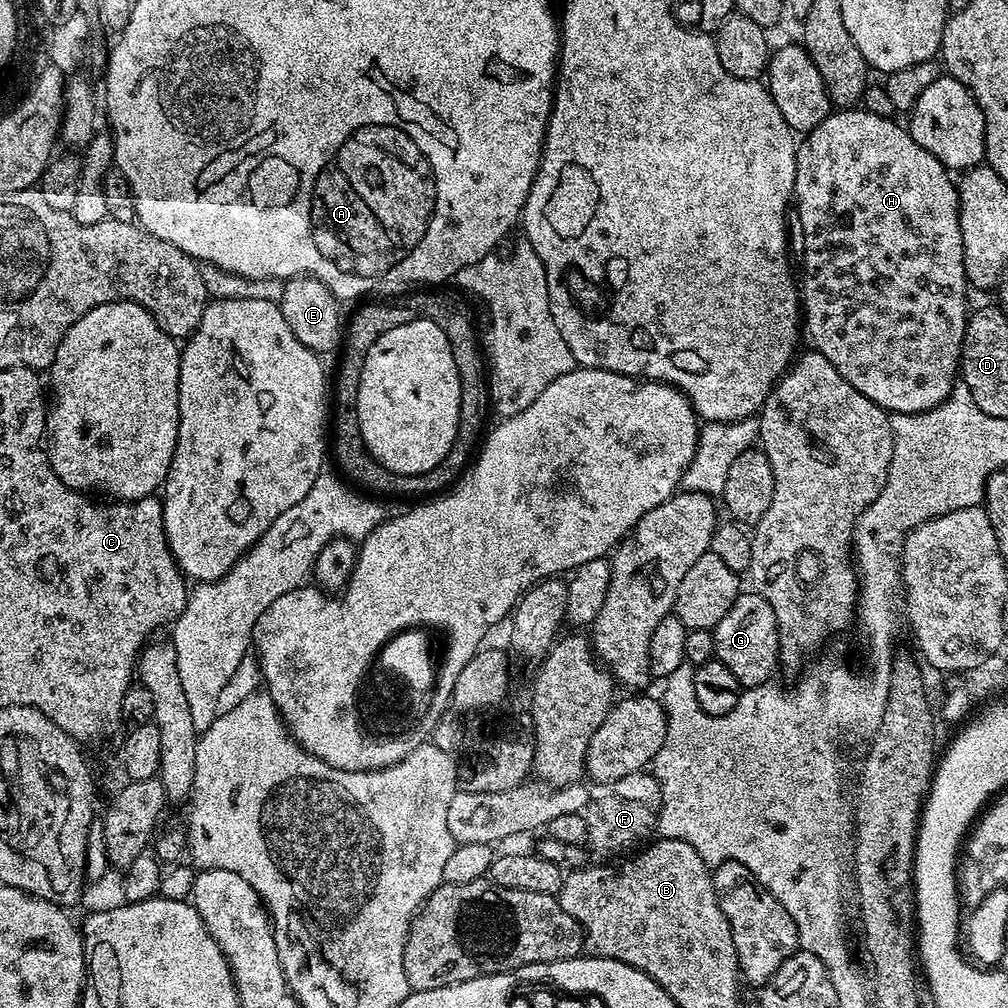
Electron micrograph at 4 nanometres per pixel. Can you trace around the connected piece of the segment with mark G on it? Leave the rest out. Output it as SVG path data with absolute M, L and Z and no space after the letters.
M755 590L741 591L740 597L730 606L726 618L718 622L712 632L715 659L720 660L738 678L741 689L753 688L759 684L767 684L773 679L772 671L777 671L780 662L780 631L774 618L774 610L766 598L762 598Z

